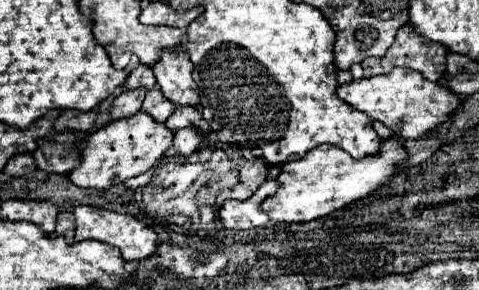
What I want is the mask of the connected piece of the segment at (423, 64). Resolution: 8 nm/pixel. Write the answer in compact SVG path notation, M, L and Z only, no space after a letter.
M409 25L397 31L395 43L389 47L385 57L365 59L363 77L375 77L389 73L395 67L407 67L419 71L429 81L441 81L445 73L447 49L441 43L419 37Z

